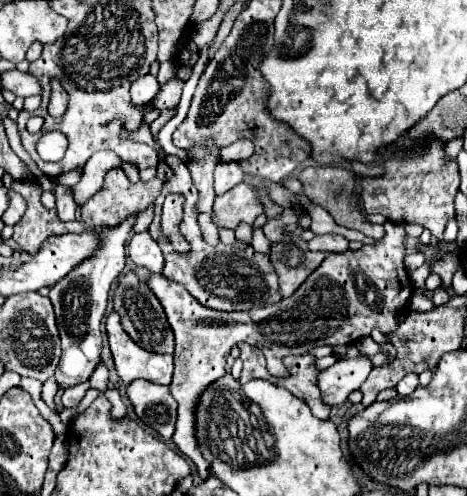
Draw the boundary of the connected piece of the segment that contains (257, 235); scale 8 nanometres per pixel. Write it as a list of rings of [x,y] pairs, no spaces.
[[[255,230],[255,232],[253,232],[253,248],[255,248],[257,252],[269,256],[269,248],[271,248],[271,244],[269,244],[269,240],[265,238],[263,230]]]

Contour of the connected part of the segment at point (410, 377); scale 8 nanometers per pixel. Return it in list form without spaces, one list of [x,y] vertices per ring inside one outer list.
[[[407,374],[407,376],[397,384],[397,392],[399,392],[399,396],[401,396],[401,398],[411,396],[411,394],[415,392],[417,384],[419,384],[419,376],[417,376],[417,374]]]

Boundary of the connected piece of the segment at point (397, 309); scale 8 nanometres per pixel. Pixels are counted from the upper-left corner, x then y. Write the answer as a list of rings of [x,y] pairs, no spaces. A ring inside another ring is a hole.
[[[385,222],[385,238],[375,244],[363,246],[357,252],[329,254],[323,264],[305,280],[305,284],[289,298],[267,308],[253,308],[247,312],[217,312],[201,306],[181,284],[167,280],[163,274],[151,274],[149,288],[155,292],[165,308],[167,320],[175,334],[175,374],[171,382],[171,394],[179,402],[179,418],[173,434],[175,446],[189,456],[199,476],[209,476],[209,462],[201,456],[195,438],[195,410],[201,392],[213,380],[223,378],[225,358],[237,342],[257,344],[257,348],[269,360],[283,360],[289,354],[307,354],[317,346],[351,344],[369,336],[377,326],[381,334],[389,336],[397,330],[403,314],[407,312],[413,284],[405,270],[405,228],[393,222]]]

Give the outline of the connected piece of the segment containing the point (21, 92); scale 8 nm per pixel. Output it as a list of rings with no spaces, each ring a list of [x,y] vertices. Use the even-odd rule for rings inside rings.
[[[19,70],[5,72],[1,74],[1,82],[3,82],[3,88],[11,90],[15,96],[21,96],[21,98],[41,96],[41,84],[29,72],[19,72]]]

